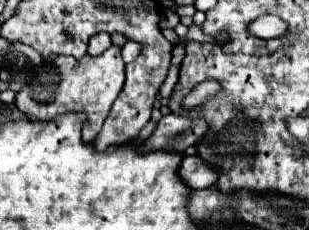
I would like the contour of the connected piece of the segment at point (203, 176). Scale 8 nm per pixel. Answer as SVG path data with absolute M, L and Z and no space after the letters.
M186 155L180 165L180 177L192 189L206 189L216 183L216 169L208 167L198 155Z

